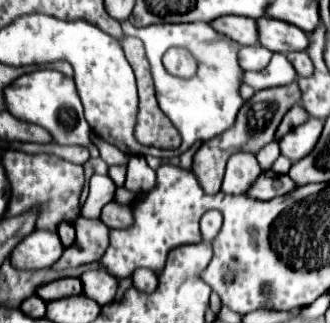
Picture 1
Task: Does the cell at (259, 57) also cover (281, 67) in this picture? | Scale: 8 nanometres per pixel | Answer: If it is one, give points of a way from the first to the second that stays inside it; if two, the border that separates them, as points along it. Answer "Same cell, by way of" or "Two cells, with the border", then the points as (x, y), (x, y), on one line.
Two cells, with the border (244, 71), (260, 72), (261, 70), (264, 70), (269, 65), (269, 62), (271, 61), (271, 58), (273, 57), (274, 53)

